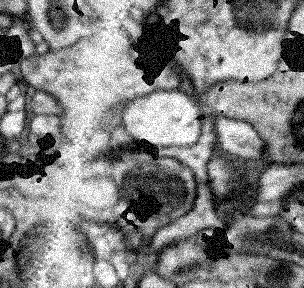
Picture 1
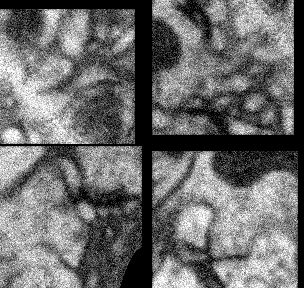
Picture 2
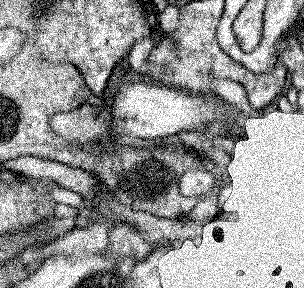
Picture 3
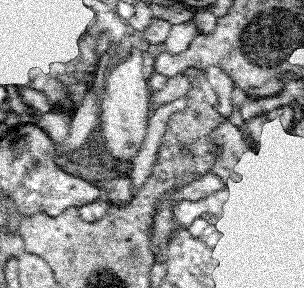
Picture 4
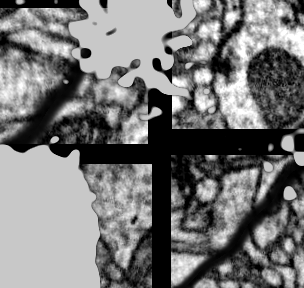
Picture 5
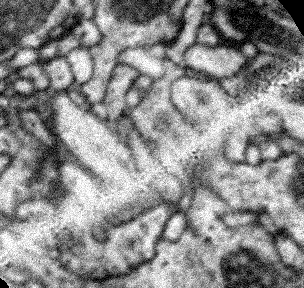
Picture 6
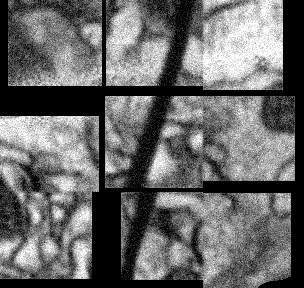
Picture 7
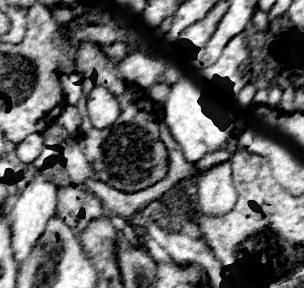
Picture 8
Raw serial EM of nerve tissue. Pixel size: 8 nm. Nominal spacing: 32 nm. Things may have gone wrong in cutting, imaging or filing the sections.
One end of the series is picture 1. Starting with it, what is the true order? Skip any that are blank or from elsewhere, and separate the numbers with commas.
1, 8, 2, 3, 5, 7, 4, 6

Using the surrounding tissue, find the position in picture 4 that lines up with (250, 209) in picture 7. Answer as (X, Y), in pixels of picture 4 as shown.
(36, 230)

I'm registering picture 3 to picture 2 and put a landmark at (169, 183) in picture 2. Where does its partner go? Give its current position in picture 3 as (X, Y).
(48, 167)

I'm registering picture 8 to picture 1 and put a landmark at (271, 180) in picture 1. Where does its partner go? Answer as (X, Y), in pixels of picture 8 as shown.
(193, 246)

